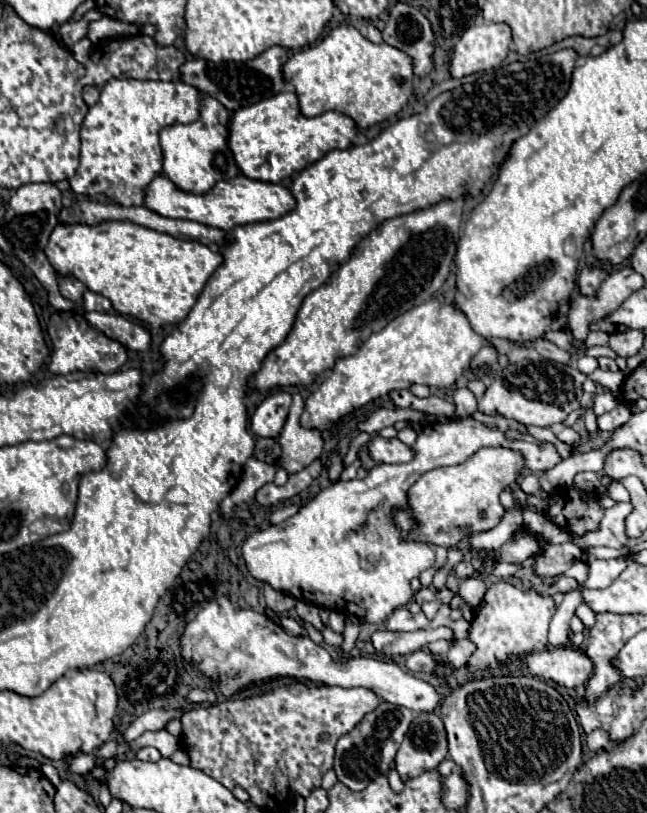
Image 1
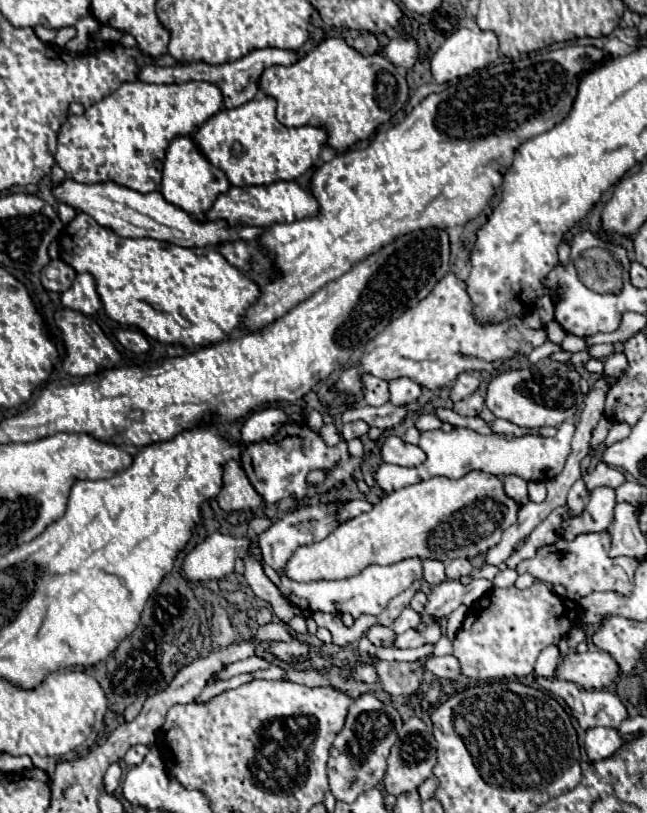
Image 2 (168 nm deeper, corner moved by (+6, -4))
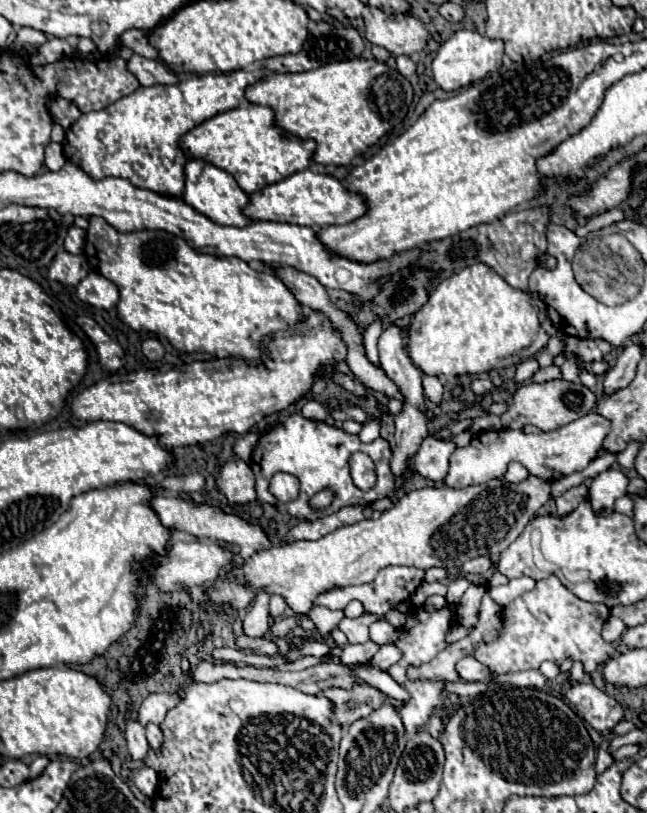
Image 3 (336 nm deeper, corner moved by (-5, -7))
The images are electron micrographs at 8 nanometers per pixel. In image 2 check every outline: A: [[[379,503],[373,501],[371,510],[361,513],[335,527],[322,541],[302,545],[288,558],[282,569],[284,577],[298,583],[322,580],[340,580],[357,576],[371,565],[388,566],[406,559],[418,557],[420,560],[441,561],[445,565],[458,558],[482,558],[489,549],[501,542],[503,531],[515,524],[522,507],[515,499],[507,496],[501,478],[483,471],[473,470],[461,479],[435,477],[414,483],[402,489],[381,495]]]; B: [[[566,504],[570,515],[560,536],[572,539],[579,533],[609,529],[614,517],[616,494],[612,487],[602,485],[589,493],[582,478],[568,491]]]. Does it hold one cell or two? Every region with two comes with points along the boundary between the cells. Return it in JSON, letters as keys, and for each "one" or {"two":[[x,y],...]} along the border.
{"A":"one","B":{"two":[[589,493],[579,514],[570,515]]}}

